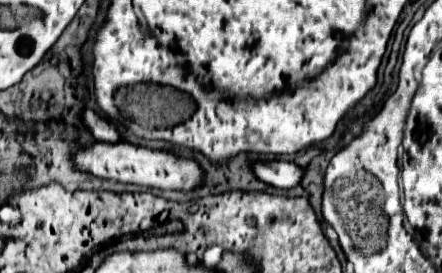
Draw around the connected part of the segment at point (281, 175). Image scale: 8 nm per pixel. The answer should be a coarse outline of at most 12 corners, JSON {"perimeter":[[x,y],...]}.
{"perimeter":[[254,161],[260,181],[292,189],[302,167],[290,161]]}

